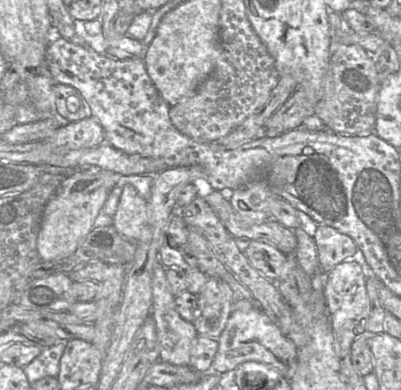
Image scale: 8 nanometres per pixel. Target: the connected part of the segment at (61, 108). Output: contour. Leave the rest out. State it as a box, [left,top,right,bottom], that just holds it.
[52,83,91,123]

